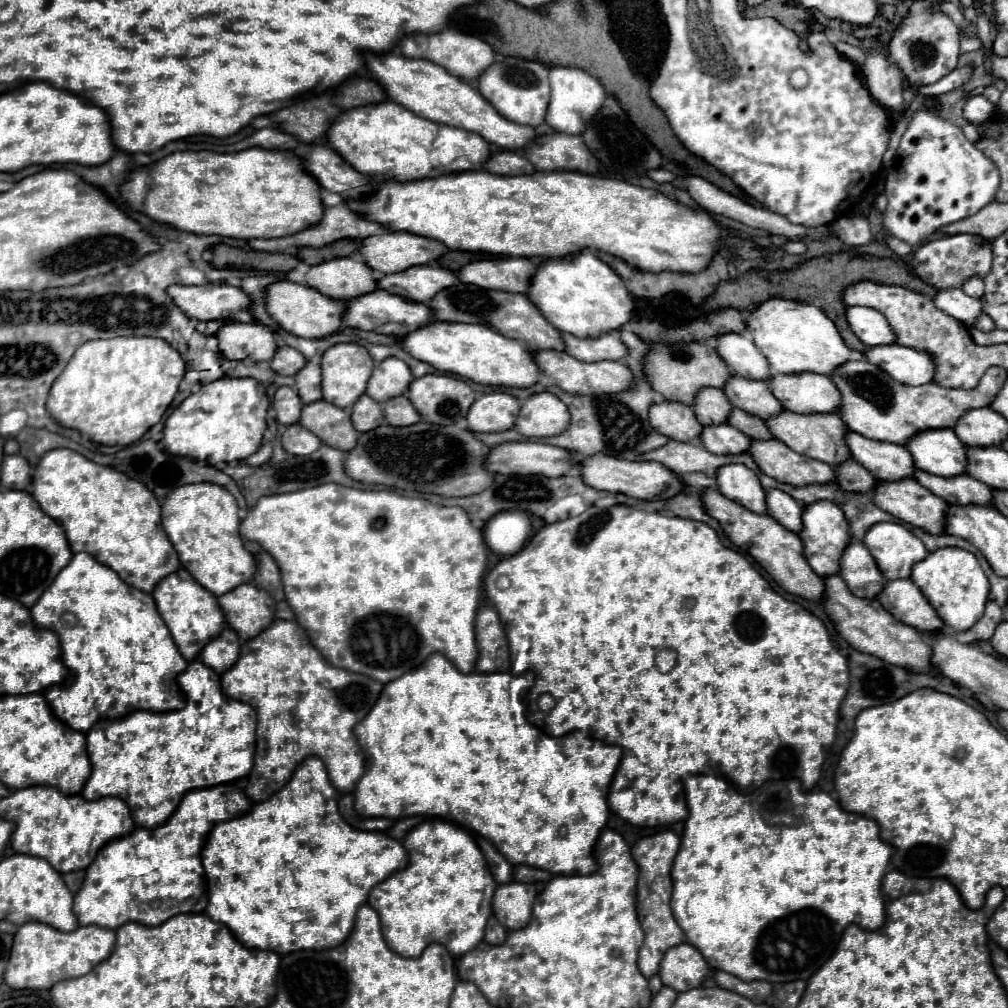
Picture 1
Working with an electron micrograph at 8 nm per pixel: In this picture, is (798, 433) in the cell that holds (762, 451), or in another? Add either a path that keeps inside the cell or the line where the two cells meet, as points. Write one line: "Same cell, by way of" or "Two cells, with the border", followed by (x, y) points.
Two cells, with the border (774, 438), (781, 440), (788, 448), (798, 452), (798, 454), (803, 454), (808, 456), (808, 458), (820, 460), (820, 462), (825, 462), (835, 467)

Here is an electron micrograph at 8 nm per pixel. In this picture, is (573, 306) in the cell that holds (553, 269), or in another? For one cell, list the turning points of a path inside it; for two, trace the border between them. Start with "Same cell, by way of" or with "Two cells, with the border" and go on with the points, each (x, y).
Same cell, by way of (573, 289)

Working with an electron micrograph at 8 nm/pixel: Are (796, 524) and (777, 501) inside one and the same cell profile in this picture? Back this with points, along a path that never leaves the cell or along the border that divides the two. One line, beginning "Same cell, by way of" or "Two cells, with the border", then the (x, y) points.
Same cell, by way of (786, 520)

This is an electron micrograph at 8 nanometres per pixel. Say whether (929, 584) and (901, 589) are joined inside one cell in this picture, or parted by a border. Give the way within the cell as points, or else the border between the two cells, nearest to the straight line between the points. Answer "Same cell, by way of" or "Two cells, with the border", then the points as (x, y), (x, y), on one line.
Two cells, with the border (910, 577), (910, 580), (918, 586), (922, 594), (927, 598), (927, 601), (932, 605), (932, 608), (936, 610), (938, 616), (944, 621), (948, 631)

